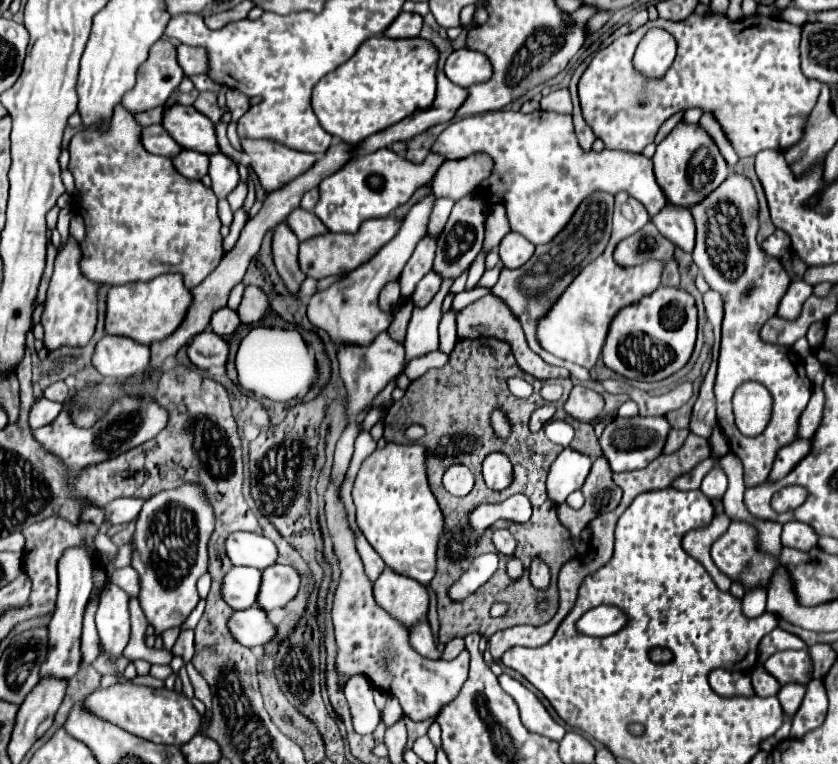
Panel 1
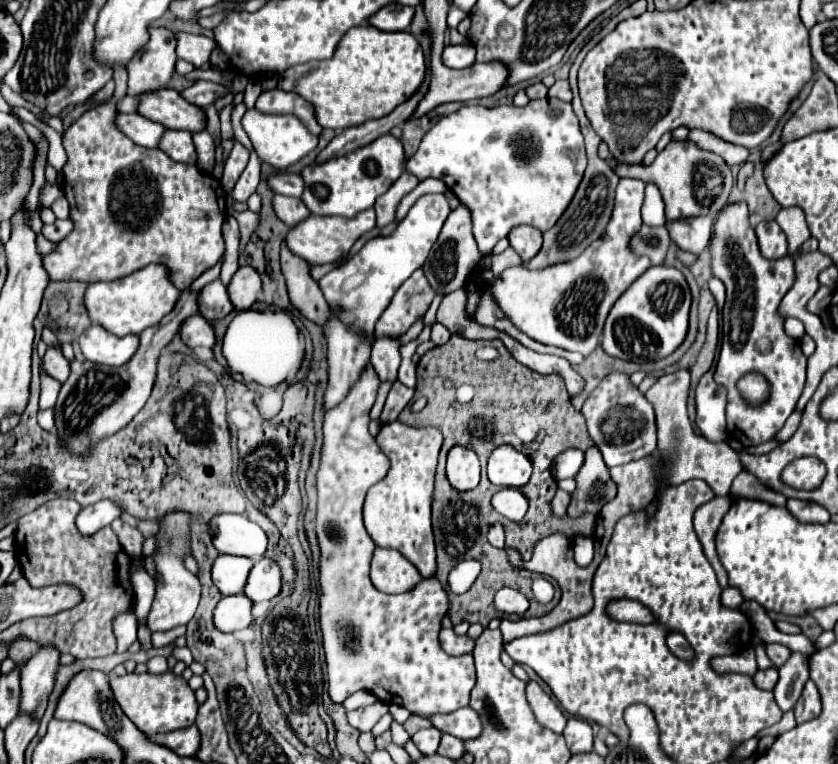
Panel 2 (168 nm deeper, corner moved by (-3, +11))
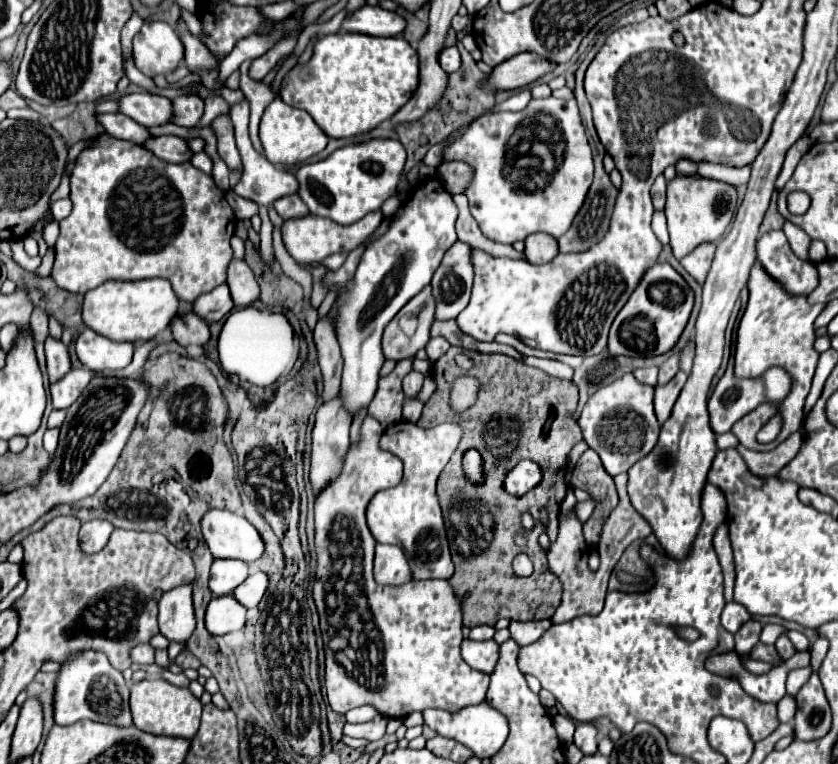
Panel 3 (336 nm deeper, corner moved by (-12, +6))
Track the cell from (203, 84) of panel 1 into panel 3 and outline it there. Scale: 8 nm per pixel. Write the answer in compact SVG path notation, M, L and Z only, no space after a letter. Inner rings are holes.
M183 20L177 22L177 32L179 32L181 42L185 46L185 62L187 62L189 70L215 66L215 58L211 58L211 54L205 50L205 46L201 46L199 38L189 32L189 28L187 28L187 24Z

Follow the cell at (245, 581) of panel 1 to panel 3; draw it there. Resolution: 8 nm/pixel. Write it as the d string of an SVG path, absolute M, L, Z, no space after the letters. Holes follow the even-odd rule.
M215 560L211 564L211 578L209 578L209 590L215 596L231 594L249 574L247 562L239 560Z

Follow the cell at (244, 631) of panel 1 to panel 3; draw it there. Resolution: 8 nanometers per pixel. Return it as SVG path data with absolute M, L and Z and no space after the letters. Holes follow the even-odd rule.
M233 596L213 598L205 612L205 628L213 636L229 634L245 626L245 608Z

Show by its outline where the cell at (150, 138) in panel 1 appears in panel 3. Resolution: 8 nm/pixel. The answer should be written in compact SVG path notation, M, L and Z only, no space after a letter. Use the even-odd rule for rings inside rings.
M97 114L97 122L105 128L107 134L119 140L131 140L135 144L143 144L149 138L145 126L133 122L123 114Z

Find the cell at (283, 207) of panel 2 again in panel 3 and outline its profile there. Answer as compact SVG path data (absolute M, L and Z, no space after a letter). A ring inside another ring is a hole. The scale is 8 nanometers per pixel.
M297 194L283 196L283 198L279 198L273 206L275 206L277 214L279 214L283 220L289 220L289 218L299 218L299 216L309 214L307 206L303 204L303 200L301 200Z

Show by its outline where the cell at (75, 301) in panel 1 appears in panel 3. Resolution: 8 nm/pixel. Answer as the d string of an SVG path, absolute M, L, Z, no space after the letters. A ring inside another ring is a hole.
M77 368L65 374L59 382L51 384L51 398L53 398L53 408L55 410L67 410L75 398L79 398L81 390L87 386L87 382L93 378L93 372L87 368Z

